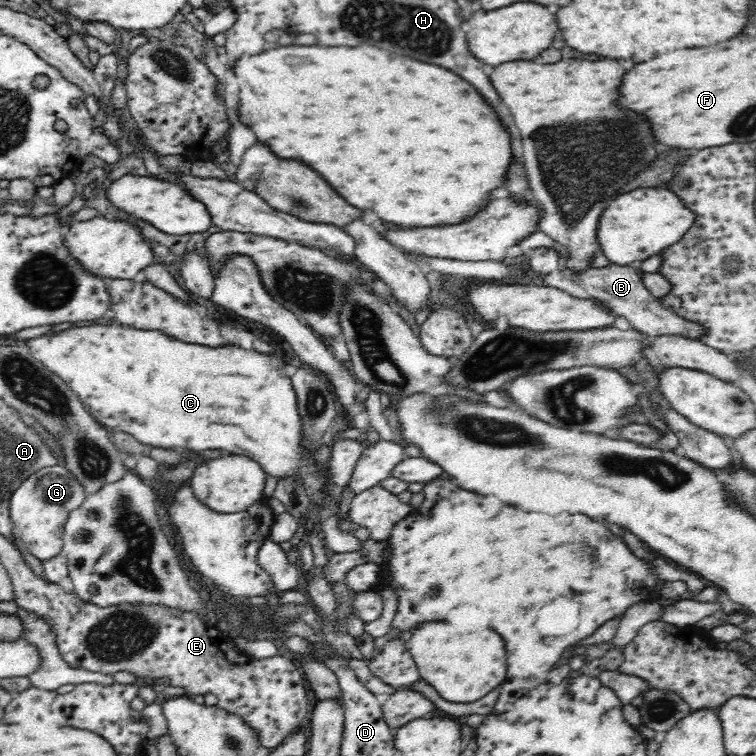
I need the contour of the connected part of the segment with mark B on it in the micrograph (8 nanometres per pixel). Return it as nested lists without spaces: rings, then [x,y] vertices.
[[[654,254],[654,256],[641,261],[637,266],[613,265],[604,269],[586,268],[582,272],[577,272],[574,268],[564,268],[560,274],[564,280],[584,288],[590,296],[594,296],[604,302],[617,315],[626,318],[640,332],[654,338],[656,336],[670,335],[702,341],[702,338],[708,334],[708,327],[704,327],[698,321],[688,320],[678,315],[674,309],[662,305],[662,301],[656,298],[648,290],[648,287],[644,285],[645,272],[657,273],[660,270],[660,266],[662,266],[662,255]]]

